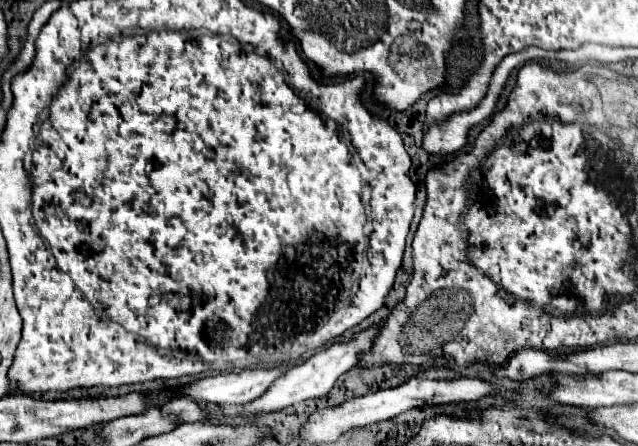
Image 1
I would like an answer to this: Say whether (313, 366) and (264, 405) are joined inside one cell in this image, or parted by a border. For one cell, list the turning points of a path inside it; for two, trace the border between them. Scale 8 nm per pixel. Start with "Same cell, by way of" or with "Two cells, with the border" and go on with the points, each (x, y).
Same cell, by way of (288, 387)

